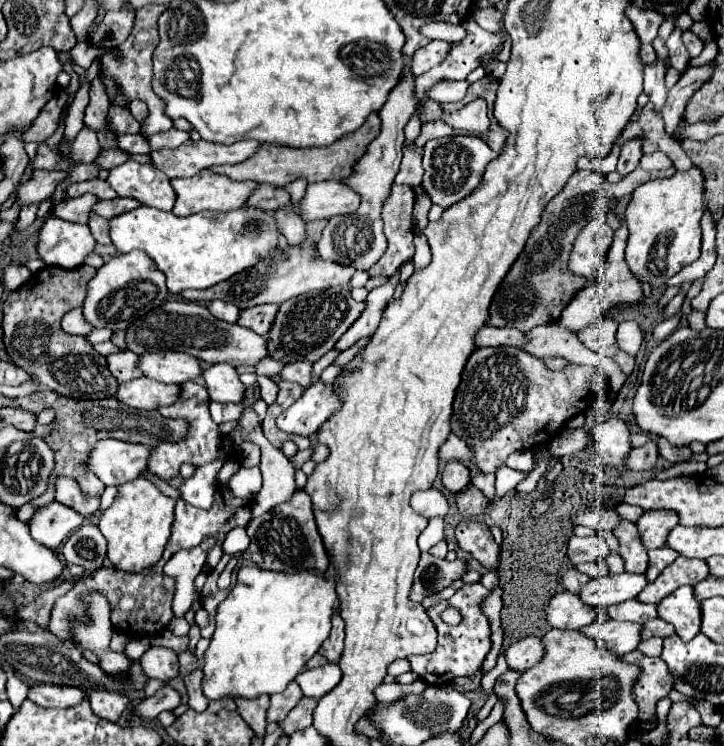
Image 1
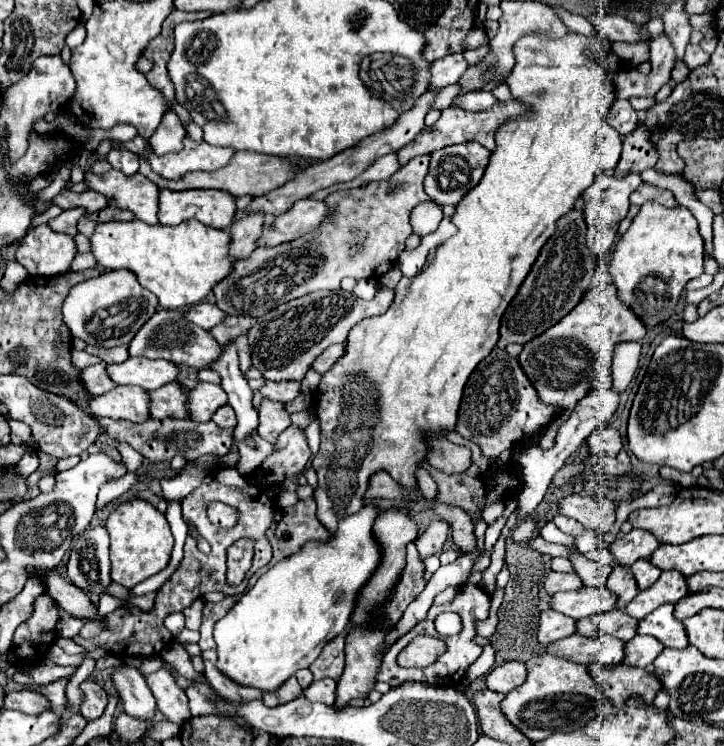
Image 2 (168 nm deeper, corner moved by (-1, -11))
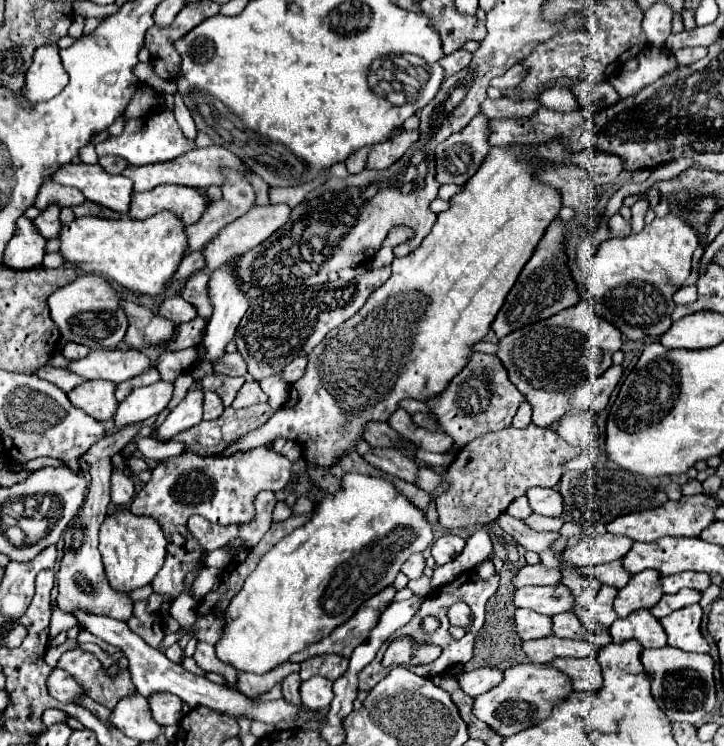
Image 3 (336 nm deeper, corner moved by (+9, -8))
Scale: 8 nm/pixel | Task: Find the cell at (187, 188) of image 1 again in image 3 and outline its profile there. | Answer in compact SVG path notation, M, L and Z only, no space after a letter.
M160 185L146 193L134 193L130 205L132 219L146 219L160 211L172 211L186 225L194 225L200 221L208 207L204 195L194 187L178 187L178 185Z

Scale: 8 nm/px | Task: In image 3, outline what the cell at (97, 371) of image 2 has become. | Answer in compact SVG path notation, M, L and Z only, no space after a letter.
M46 365L44 369L38 369L36 375L40 375L40 377L44 377L46 381L58 385L58 387L64 389L66 393L68 393L70 389L74 389L76 385L82 385L82 383L86 381L84 377L80 377L80 375L76 375L76 373L70 373L68 369L56 369L56 367L50 367L50 365Z

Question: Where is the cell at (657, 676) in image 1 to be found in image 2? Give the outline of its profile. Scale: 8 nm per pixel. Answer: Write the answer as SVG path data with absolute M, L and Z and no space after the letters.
M594 664L586 666L594 682L602 688L602 694L614 704L614 708L622 708L626 702L626 696L638 694L648 704L652 704L654 694L660 690L660 682L654 674L642 670L642 668L628 668L624 664L614 666L602 666L594 668Z

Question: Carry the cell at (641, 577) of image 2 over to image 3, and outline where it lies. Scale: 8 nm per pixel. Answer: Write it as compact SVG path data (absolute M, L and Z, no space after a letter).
M612 561L612 563L606 563L606 565L600 565L600 567L592 567L592 575L600 581L600 583L608 583L612 587L626 587L628 581L632 579L632 573L628 569L624 569L624 565L620 561Z

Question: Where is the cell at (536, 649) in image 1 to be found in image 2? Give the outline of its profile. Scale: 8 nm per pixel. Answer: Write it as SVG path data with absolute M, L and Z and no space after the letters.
M506 662L486 674L486 688L492 692L508 694L526 680L526 666L522 662Z

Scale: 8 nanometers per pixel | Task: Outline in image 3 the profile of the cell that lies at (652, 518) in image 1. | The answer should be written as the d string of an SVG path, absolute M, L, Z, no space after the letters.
M590 533L578 545L564 551L564 559L576 567L584 565L602 565L614 559L622 559L634 541L626 535L612 535L612 533Z

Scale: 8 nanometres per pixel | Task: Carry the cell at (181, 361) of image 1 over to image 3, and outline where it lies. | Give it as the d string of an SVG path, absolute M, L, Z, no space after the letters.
M100 349L68 365L70 371L86 379L106 379L114 383L134 379L144 371L148 371L150 367L152 367L150 359L142 351L134 351L134 349L126 349L126 351Z

